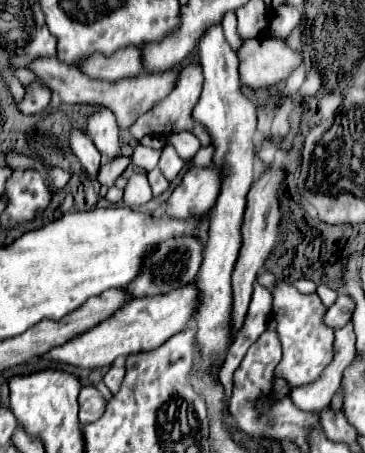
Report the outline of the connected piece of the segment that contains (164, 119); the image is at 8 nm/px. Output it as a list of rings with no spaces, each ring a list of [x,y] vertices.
[[[188,64],[179,72],[179,78],[175,80],[173,90],[169,92],[169,96],[165,96],[161,102],[155,104],[155,108],[151,108],[147,114],[143,114],[137,124],[133,124],[131,128],[131,136],[141,140],[143,136],[169,136],[181,130],[189,130],[201,140],[201,146],[209,146],[211,144],[211,137],[207,132],[207,128],[203,124],[199,124],[192,116],[192,110],[197,103],[203,88],[204,77],[202,69],[198,64]]]

